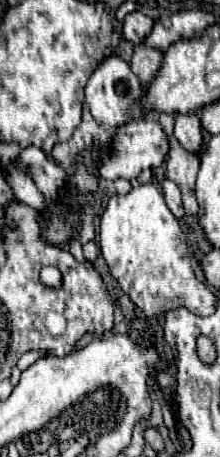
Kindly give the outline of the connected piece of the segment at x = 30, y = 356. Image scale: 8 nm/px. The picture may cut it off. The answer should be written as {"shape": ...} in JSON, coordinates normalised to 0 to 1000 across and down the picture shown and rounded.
{"shape":[[[132,768],[114,770],[91,783],[86,792],[77,792],[77,803],[100,814],[114,812],[132,801],[155,796],[177,783],[195,783],[214,779],[209,775],[195,775],[186,770],[168,768]]]}

